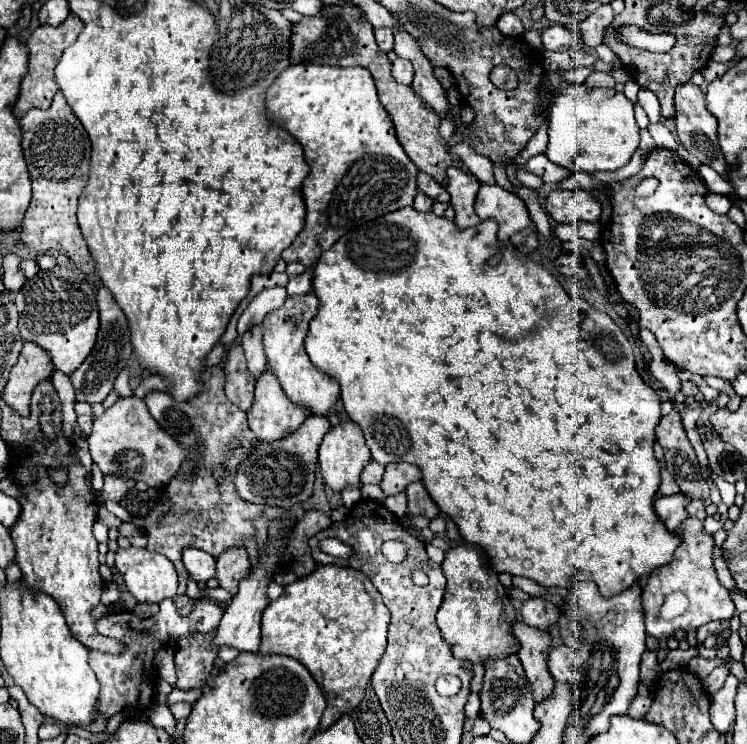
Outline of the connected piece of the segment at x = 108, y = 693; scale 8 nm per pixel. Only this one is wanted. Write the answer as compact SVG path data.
M202 597L194 605L191 615L181 617L177 613L177 607L173 599L165 599L161 603L161 611L151 617L151 619L139 619L131 611L111 611L103 615L97 621L97 631L105 637L113 637L117 641L125 643L125 651L117 655L101 653L95 649L89 649L89 665L97 675L97 681L101 685L99 699L97 699L97 711L105 717L111 719L125 707L135 707L135 709L145 709L153 703L153 693L155 693L155 677L153 677L153 657L159 647L163 647L169 637L183 637L195 631L207 633L219 625L224 610L214 602Z

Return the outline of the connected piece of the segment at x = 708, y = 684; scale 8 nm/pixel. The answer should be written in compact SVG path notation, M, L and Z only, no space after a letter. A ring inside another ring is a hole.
M717 667L707 679L703 679L703 687L709 691L709 693L715 693L723 687L725 683L725 677L729 675L729 669L727 667Z

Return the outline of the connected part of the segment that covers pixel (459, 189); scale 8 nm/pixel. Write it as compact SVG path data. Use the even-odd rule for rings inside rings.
M449 167L447 175L449 175L447 191L451 195L451 207L455 209L455 225L459 229L475 227L481 221L473 211L473 203L479 191L479 181L457 167Z

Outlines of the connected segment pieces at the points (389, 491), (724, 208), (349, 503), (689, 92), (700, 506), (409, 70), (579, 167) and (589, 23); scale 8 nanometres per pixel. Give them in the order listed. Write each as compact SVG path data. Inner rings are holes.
M389 463L385 467L385 475L381 481L381 489L387 497L397 495L399 491L405 491L405 487L413 481L421 479L421 471L417 469L417 465L411 463Z
M713 191L705 193L705 203L711 211L715 211L719 215L725 215L731 209L731 201L725 195L719 195L719 193L713 193Z
M347 487L341 491L341 495L343 495L343 505L351 509L357 501L361 501L361 487Z
M693 83L679 85L675 89L675 109L677 109L677 113L675 113L677 137L679 137L681 145L691 155L695 155L703 165L709 165L721 177L727 177L729 175L729 163L725 161L725 157L721 153L721 147L719 147L719 141L717 141L717 119L707 111L703 91L697 85L693 85Z
M692 500L686 507L690 517L703 521L706 518L705 506L701 500Z
M397 59L393 63L393 77L401 85L411 85L411 81L413 81L413 65L409 65L409 61L405 61L405 59Z
M569 85L567 89L559 89L555 95L555 103L549 109L549 143L545 155L549 161L567 167L569 171L615 171L627 165L633 153L639 147L639 125L633 115L633 103L617 89L587 89L585 85Z
M603 5L601 9L597 9L591 17L587 17L579 29L581 29L581 35L583 35L583 41L587 47L597 47L603 43L603 37L605 37L605 31L607 27L611 25L615 13L609 5Z

